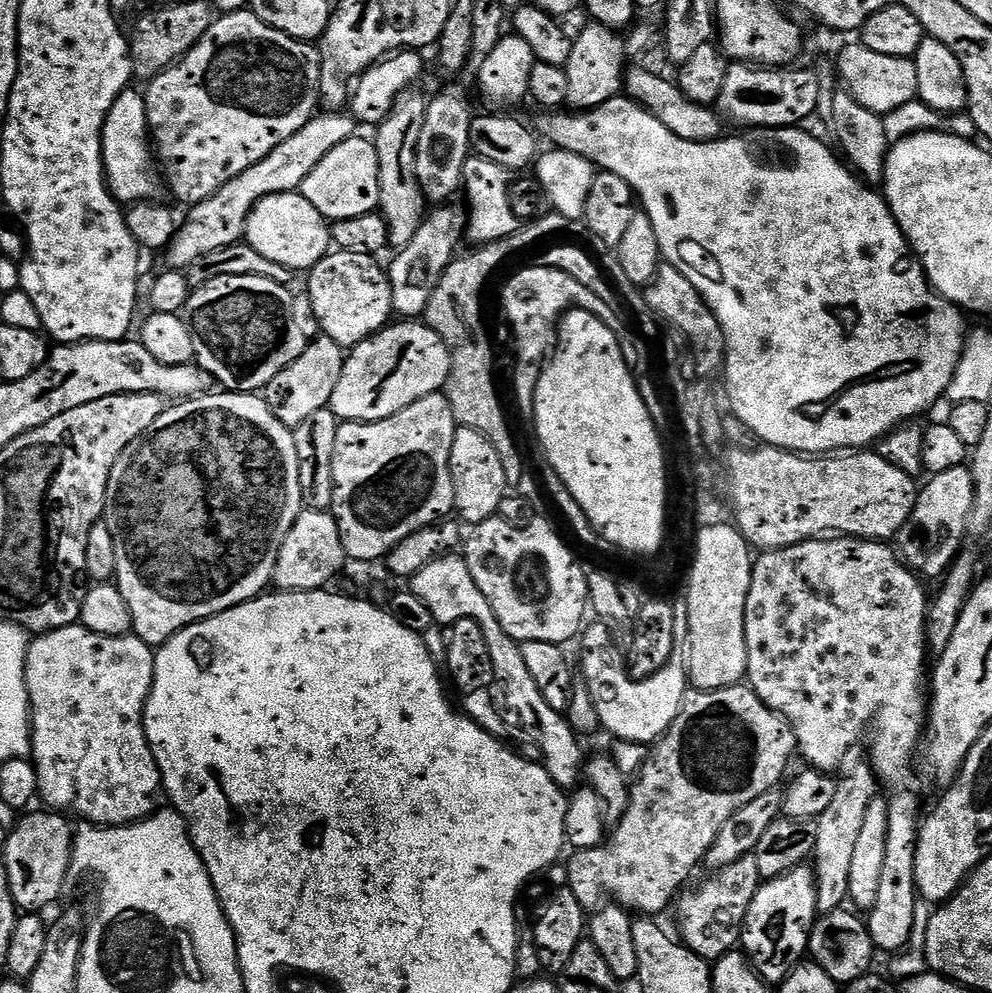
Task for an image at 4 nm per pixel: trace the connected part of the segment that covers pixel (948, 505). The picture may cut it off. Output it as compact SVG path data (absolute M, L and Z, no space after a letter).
M954 466L954 470L942 470L927 477L928 485L921 487L916 494L916 505L910 514L908 522L894 537L895 547L898 549L903 561L921 578L928 576L943 577L951 567L953 560L959 555L964 543L964 531L969 531L974 506L974 478L972 469L968 466Z

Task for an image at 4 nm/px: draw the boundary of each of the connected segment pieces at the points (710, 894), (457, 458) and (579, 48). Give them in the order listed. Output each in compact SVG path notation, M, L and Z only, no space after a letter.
M750 855L738 858L738 862L730 862L730 866L715 869L693 892L685 891L678 900L678 936L683 945L709 962L721 960L726 953L733 951L740 942L746 910L750 910L750 902L754 902L754 894L761 883L758 862L755 855Z
M457 427L454 446L450 446L450 474L454 482L455 515L465 525L468 523L468 526L493 519L510 492L506 482L506 470L502 466L498 450L494 450L494 442L490 442L490 438L486 438L478 430Z
M595 22L589 23L589 28L584 28L572 42L570 58L566 65L566 71L570 78L570 94L568 95L567 107L572 110L587 110L602 106L608 100L621 95L622 89L626 84L626 65L628 60L628 48L619 40L617 33L606 27L604 24Z

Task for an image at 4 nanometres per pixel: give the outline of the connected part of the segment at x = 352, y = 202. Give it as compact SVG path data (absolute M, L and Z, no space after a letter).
M363 135L350 137L342 146L334 146L310 174L306 174L306 182L298 189L301 196L322 214L329 222L358 218L362 214L377 211L380 206L380 171L378 170L378 154L376 145L371 139L363 140Z

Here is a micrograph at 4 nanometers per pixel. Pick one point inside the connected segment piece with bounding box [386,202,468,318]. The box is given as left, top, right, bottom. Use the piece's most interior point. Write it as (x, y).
(415, 272)

